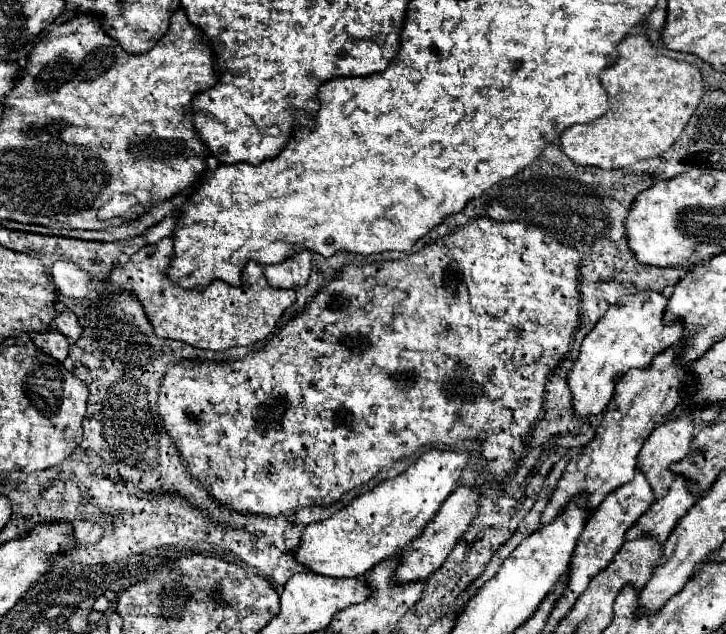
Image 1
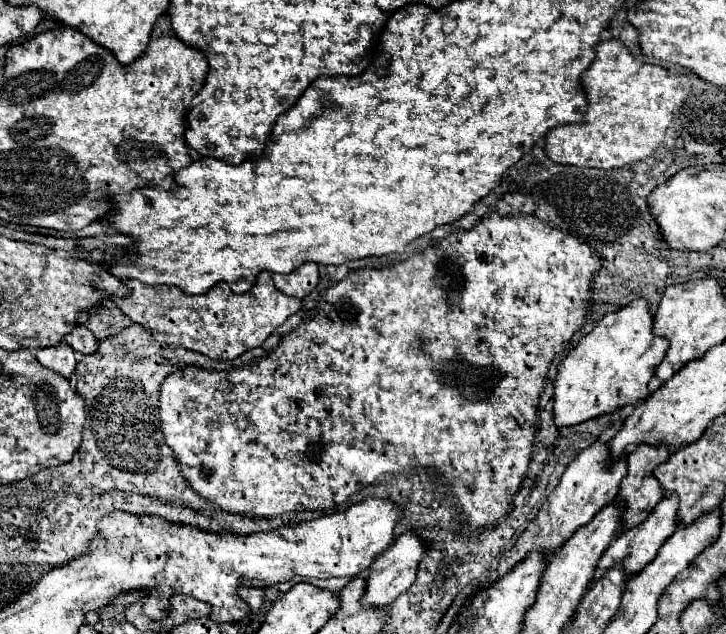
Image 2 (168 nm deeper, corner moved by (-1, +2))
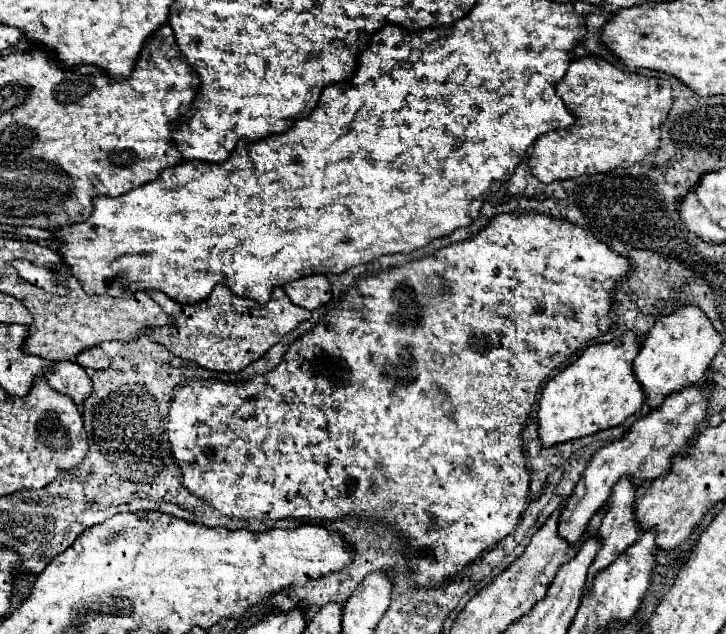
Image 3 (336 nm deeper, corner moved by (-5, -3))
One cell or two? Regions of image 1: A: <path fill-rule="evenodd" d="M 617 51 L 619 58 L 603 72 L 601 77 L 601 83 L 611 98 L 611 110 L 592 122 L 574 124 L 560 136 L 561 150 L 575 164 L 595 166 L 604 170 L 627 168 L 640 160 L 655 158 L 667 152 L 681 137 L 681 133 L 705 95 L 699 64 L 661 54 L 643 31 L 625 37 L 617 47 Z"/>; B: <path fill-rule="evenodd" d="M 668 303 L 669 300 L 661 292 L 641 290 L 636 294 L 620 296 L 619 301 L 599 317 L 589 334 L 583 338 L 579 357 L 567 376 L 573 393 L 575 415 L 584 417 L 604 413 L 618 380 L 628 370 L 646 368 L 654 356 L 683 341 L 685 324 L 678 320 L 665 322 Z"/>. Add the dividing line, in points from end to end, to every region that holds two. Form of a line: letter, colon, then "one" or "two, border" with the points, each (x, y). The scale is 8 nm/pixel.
A: one
B: one

